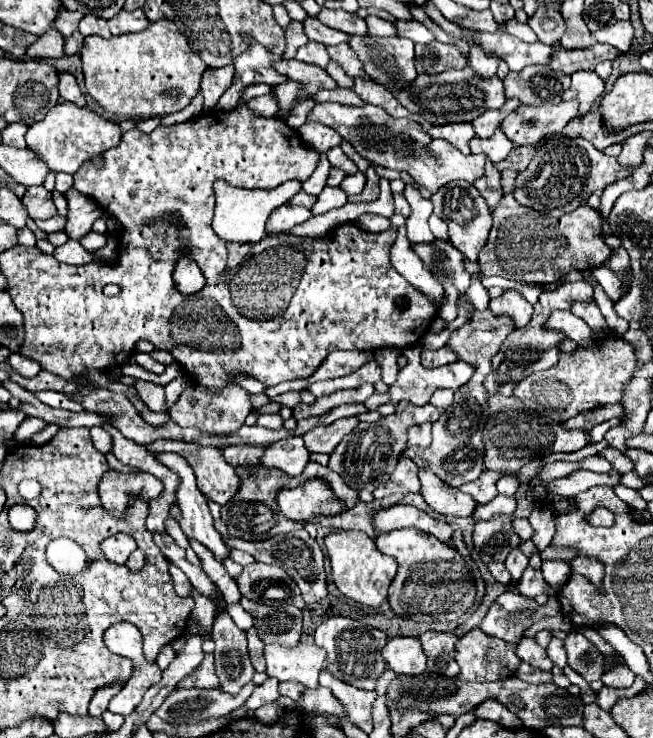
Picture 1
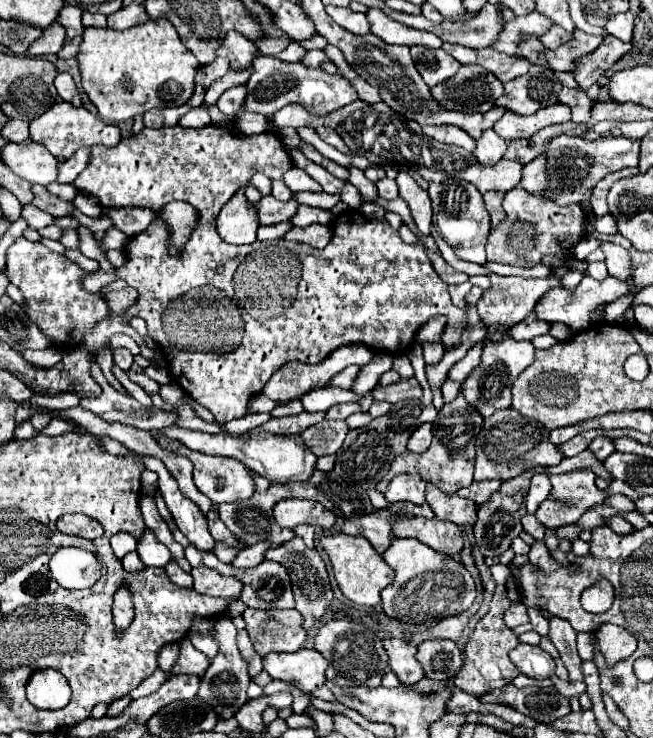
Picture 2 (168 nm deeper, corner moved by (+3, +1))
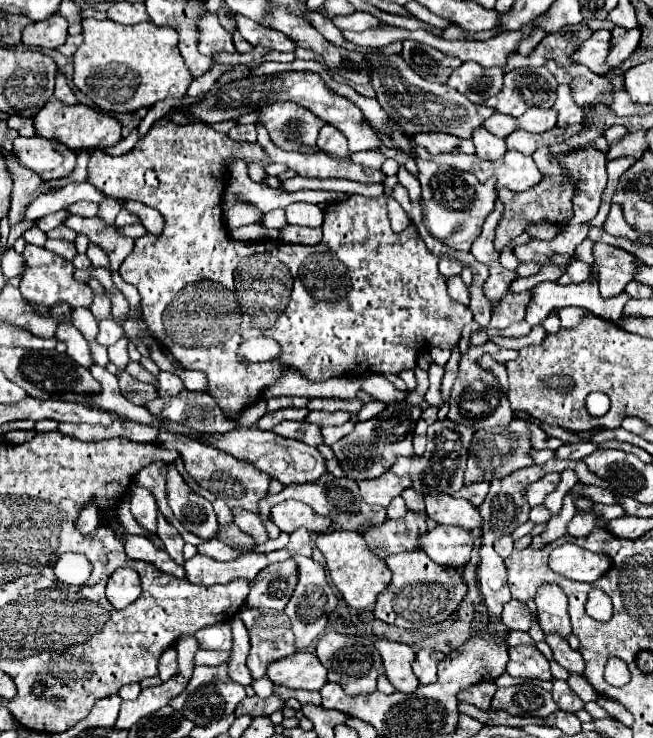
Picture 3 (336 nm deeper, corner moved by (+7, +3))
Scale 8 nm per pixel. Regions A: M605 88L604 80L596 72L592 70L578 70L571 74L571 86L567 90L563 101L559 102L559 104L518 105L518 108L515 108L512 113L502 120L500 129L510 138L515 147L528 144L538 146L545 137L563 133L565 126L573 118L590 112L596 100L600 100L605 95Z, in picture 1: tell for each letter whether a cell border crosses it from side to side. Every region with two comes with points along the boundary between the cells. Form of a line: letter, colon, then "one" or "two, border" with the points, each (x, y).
A: two, border (564, 100), (574, 98), (578, 103), (579, 114)

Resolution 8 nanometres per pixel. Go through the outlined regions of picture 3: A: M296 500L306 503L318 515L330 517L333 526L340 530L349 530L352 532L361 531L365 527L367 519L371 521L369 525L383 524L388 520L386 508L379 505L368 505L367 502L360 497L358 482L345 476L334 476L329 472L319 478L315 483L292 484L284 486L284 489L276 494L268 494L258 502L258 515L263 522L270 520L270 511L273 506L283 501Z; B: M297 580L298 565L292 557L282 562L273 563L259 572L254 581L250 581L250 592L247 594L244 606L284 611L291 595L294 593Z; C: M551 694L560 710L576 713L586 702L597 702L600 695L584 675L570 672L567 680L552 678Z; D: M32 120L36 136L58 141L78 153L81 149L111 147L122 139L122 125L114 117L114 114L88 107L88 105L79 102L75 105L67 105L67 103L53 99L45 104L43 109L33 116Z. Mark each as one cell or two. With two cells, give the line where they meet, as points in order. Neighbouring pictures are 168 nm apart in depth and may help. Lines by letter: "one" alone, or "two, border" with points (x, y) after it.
A: one
B: one
C: two, border (566, 680), (565, 682), (568, 686), (585, 702)
D: one

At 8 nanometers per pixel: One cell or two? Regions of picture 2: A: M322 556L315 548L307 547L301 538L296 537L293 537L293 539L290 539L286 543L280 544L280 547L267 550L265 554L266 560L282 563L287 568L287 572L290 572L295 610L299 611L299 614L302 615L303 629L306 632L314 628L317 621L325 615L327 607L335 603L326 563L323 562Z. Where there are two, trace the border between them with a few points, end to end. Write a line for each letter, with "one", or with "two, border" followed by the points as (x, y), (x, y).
A: one

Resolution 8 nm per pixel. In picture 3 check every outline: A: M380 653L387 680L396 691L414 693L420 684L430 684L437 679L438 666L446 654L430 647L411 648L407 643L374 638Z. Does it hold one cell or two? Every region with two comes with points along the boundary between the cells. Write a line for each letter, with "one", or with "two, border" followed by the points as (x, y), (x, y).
A: two, border (415, 649), (415, 656), (411, 667), (420, 683)

